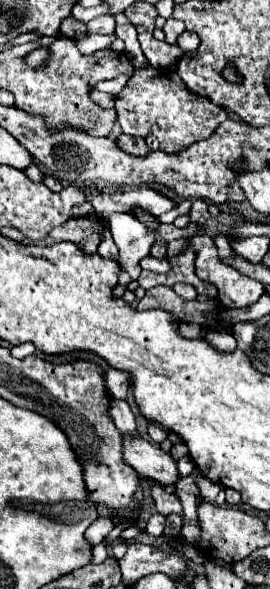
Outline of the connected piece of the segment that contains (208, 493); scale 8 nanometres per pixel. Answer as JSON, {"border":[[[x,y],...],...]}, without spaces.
{"border":[[[197,474],[197,476],[195,476],[195,480],[197,480],[197,486],[199,486],[201,496],[203,496],[205,500],[209,500],[209,502],[215,502],[215,498],[217,498],[217,494],[219,494],[219,486],[217,486],[217,484],[213,484],[211,480],[203,478],[201,474]]]}

